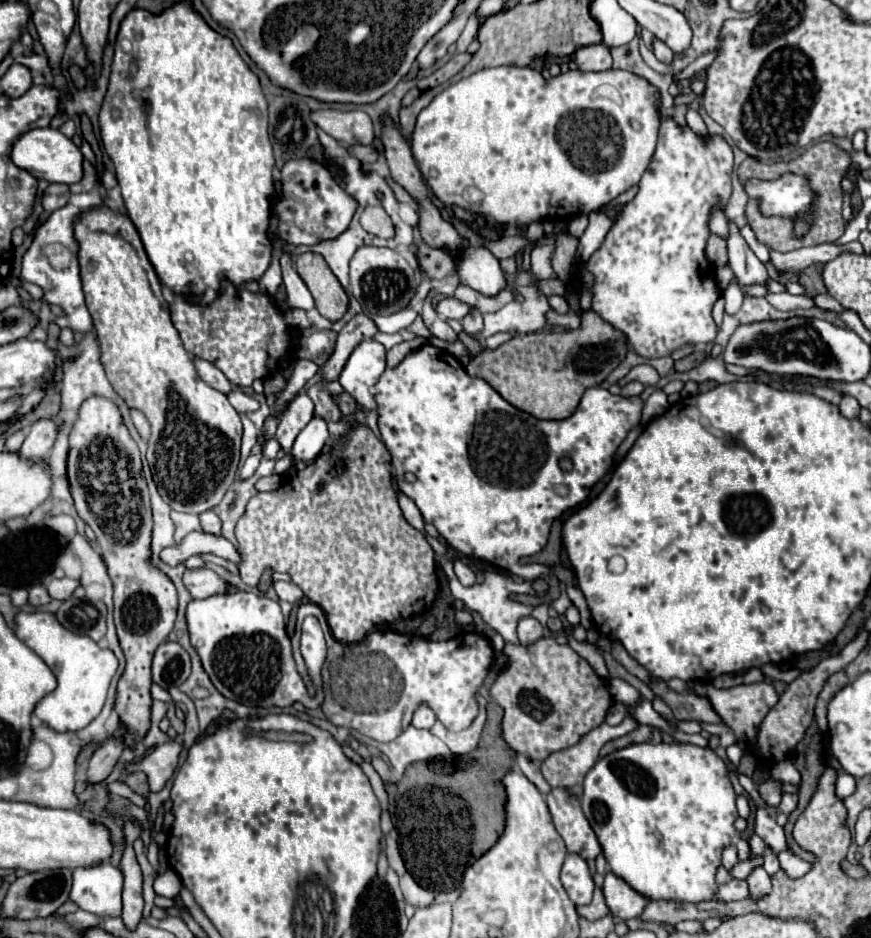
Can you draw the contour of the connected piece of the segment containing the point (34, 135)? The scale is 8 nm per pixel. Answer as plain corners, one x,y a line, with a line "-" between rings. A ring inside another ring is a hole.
50,126
36,128
36,130
30,130
24,136
20,136
20,140
16,140
16,144
12,148
12,162
18,168
28,170
32,176
44,178
48,182
74,184
74,182
80,182
84,176
84,170
82,170
84,156
80,152
80,148
70,138
66,138
60,130
50,128

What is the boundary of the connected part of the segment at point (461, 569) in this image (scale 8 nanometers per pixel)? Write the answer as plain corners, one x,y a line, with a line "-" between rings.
460,559
453,562
455,574
464,586
471,586
476,582
476,575
472,569
463,563

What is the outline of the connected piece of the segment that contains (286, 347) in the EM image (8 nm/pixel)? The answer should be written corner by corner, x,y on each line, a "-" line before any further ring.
228,280
222,282
218,298
208,306
200,304
198,296
174,294
170,314
184,348
194,358
212,362
224,372
230,384
240,388
252,386
254,380
268,378
292,350
290,326
286,324
276,300
262,292
254,294
246,288
236,288

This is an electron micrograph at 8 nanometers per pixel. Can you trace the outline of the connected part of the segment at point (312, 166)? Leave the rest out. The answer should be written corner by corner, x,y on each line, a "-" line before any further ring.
312,158
288,160
280,170
282,196
274,202
278,216
278,238
294,246
314,246
322,240
334,240
348,230
358,202
334,180
330,168

